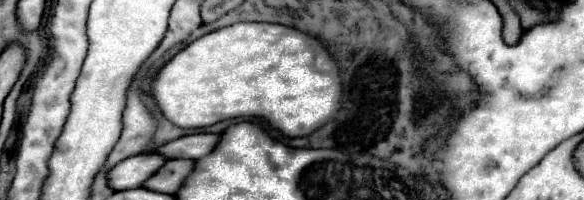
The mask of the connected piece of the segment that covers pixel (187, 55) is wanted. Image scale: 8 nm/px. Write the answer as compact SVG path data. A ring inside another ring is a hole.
M239 22L197 38L177 52L151 82L151 98L161 114L179 128L205 128L229 118L263 118L289 138L307 136L323 126L339 110L339 94L343 94L339 68L317 38L297 28L265 22Z

